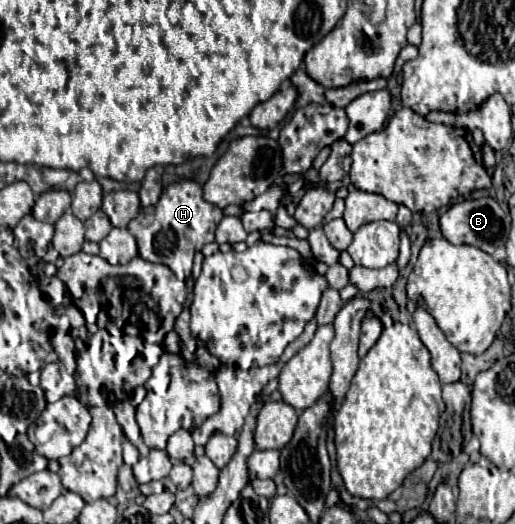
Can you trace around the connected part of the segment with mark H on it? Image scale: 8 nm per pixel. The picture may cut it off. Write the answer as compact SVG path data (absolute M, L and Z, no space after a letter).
M194 181L170 183L156 205L142 209L138 217L128 223L128 231L136 237L138 255L150 263L162 263L184 281L192 275L192 259L206 245L214 241L216 225L224 219L224 211L202 197L202 185Z

